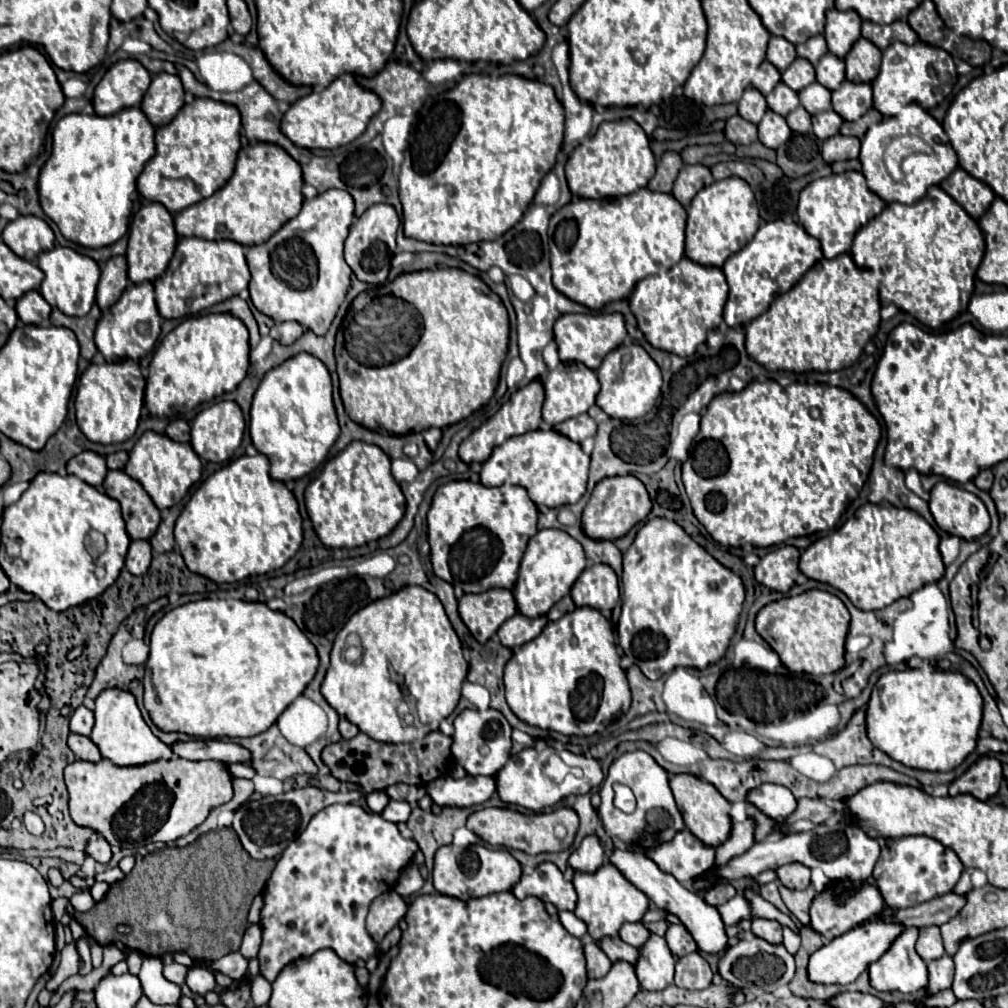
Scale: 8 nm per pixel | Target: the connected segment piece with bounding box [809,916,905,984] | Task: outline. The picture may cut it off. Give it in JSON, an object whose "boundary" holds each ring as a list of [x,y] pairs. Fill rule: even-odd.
{"boundary":[[[879,916],[851,928],[849,932],[837,936],[827,946],[819,948],[811,960],[809,960],[809,978],[819,984],[851,984],[857,980],[857,976],[867,970],[867,966],[875,960],[879,960],[893,944],[893,940],[905,930],[903,924],[885,922]]]}

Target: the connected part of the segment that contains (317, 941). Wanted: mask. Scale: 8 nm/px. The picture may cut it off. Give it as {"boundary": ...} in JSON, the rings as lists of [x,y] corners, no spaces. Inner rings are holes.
{"boundary":[[[333,804],[319,810],[307,828],[301,832],[289,848],[277,860],[271,878],[263,890],[261,908],[261,948],[257,954],[261,974],[265,980],[273,982],[281,968],[299,956],[317,952],[319,948],[331,948],[345,962],[369,960],[377,954],[377,944],[365,930],[365,916],[369,904],[383,892],[391,888],[389,876],[399,876],[399,872],[413,860],[419,846],[413,840],[405,840],[393,822],[383,820],[379,814],[367,812],[357,804]]]}

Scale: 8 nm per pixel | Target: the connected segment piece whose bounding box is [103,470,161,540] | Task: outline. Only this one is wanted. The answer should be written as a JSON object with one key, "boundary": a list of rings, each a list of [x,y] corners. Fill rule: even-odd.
{"boundary":[[[109,470],[103,488],[109,498],[121,504],[129,538],[149,540],[155,534],[161,518],[157,506],[143,490],[143,486],[137,480],[129,478],[123,470]]]}

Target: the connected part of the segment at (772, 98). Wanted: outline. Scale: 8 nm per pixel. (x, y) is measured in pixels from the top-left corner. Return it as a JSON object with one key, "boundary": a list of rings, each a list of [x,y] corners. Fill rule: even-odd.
{"boundary":[[[779,82],[771,94],[765,96],[767,98],[767,106],[769,110],[781,114],[781,116],[787,116],[789,112],[793,112],[797,106],[799,106],[799,98],[797,98],[797,92],[793,92],[789,86],[785,86],[783,82]]]}

